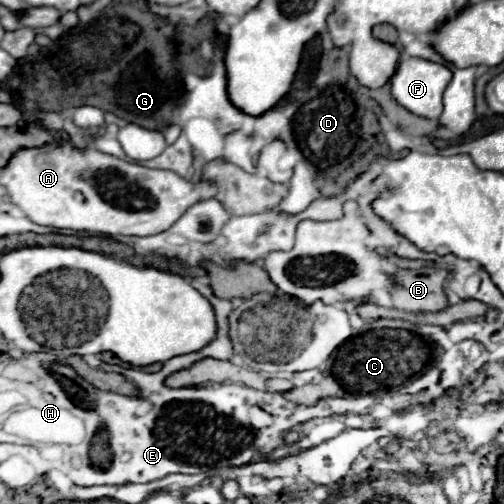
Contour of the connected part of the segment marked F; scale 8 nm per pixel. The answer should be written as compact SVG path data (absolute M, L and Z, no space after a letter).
M406 58L398 64L394 76L390 78L392 96L396 98L396 102L400 106L410 110L412 114L436 120L442 114L442 92L448 86L450 78L452 78L452 72L442 64L426 62L426 60L420 60L420 58Z

